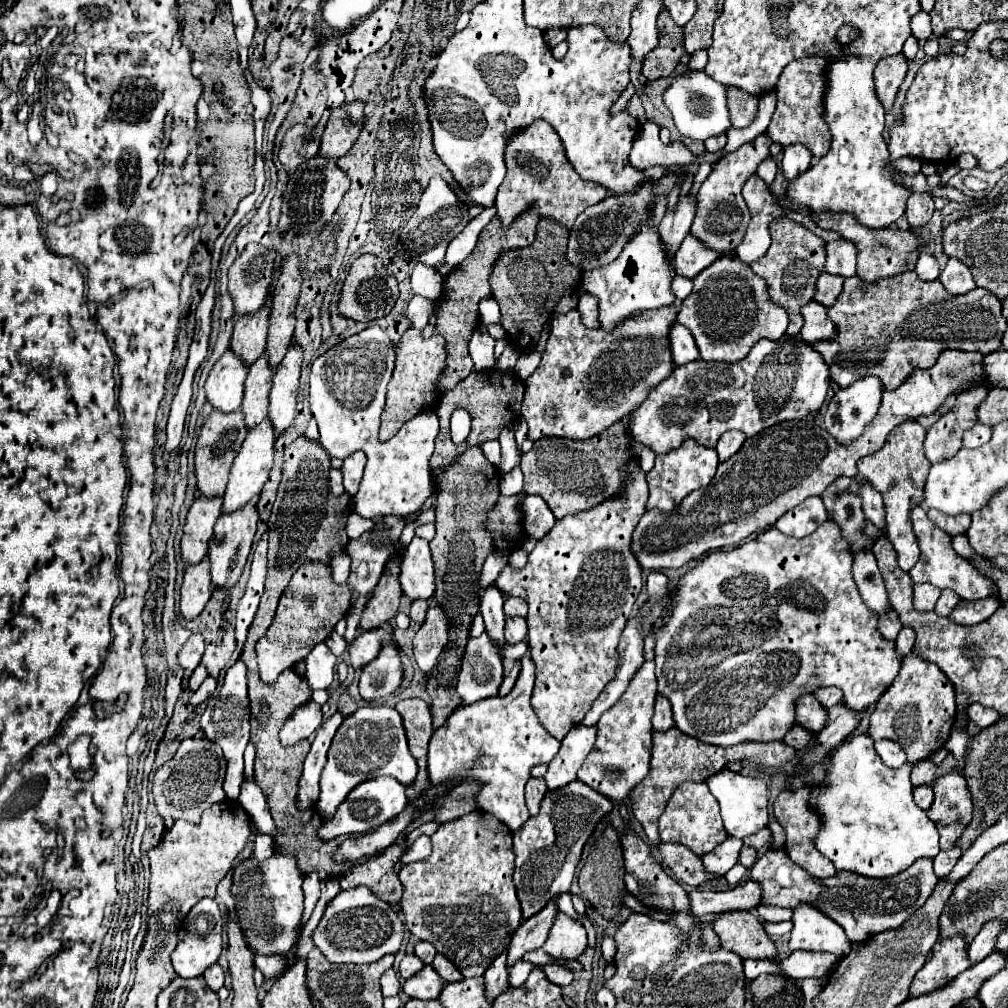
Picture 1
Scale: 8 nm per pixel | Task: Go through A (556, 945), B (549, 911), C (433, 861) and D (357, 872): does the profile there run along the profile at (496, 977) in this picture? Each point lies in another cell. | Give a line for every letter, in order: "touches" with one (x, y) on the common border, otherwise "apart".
A: apart
B: touches (506, 959)
C: touches (493, 961)
D: apart

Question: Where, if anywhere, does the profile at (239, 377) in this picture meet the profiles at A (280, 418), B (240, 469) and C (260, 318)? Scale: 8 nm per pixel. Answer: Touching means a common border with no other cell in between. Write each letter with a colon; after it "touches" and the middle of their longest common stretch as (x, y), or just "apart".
A: apart
B: apart
C: touches (238, 357)

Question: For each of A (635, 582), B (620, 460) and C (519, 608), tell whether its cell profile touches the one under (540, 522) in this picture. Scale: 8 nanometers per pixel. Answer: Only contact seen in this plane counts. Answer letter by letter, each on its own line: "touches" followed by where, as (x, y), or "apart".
A: touches (549, 531)
B: touches (546, 504)
C: apart

